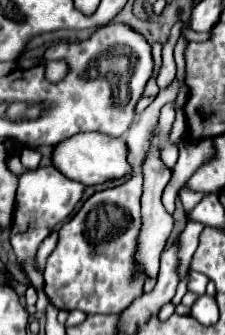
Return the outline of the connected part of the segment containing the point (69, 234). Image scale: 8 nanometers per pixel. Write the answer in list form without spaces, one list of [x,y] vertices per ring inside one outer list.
[[[174,78],[174,82],[168,88],[162,88],[158,92],[158,96],[154,98],[154,102],[138,116],[136,124],[132,124],[128,128],[128,132],[122,136],[124,142],[130,148],[128,154],[128,162],[132,162],[132,178],[126,180],[122,186],[116,188],[108,188],[102,192],[96,192],[94,196],[90,196],[82,208],[58,230],[58,244],[52,250],[52,254],[46,260],[46,270],[44,270],[44,292],[50,300],[52,306],[56,306],[58,310],[82,310],[86,314],[120,314],[122,310],[126,310],[136,298],[140,298],[142,288],[146,278],[136,278],[136,274],[132,274],[132,266],[136,266],[136,262],[132,262],[132,254],[136,254],[136,234],[140,234],[140,198],[142,198],[142,172],[140,172],[140,164],[144,160],[146,148],[148,148],[148,138],[152,136],[152,128],[158,124],[158,114],[160,108],[166,102],[176,100],[180,90],[180,80]]]

